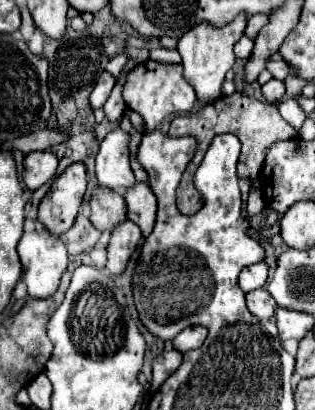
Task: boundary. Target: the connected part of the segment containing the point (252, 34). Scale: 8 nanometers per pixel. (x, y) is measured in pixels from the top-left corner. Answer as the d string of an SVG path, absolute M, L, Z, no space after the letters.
M251 16L251 20L247 20L247 28L245 28L245 36L255 40L259 30L269 22L269 16Z

